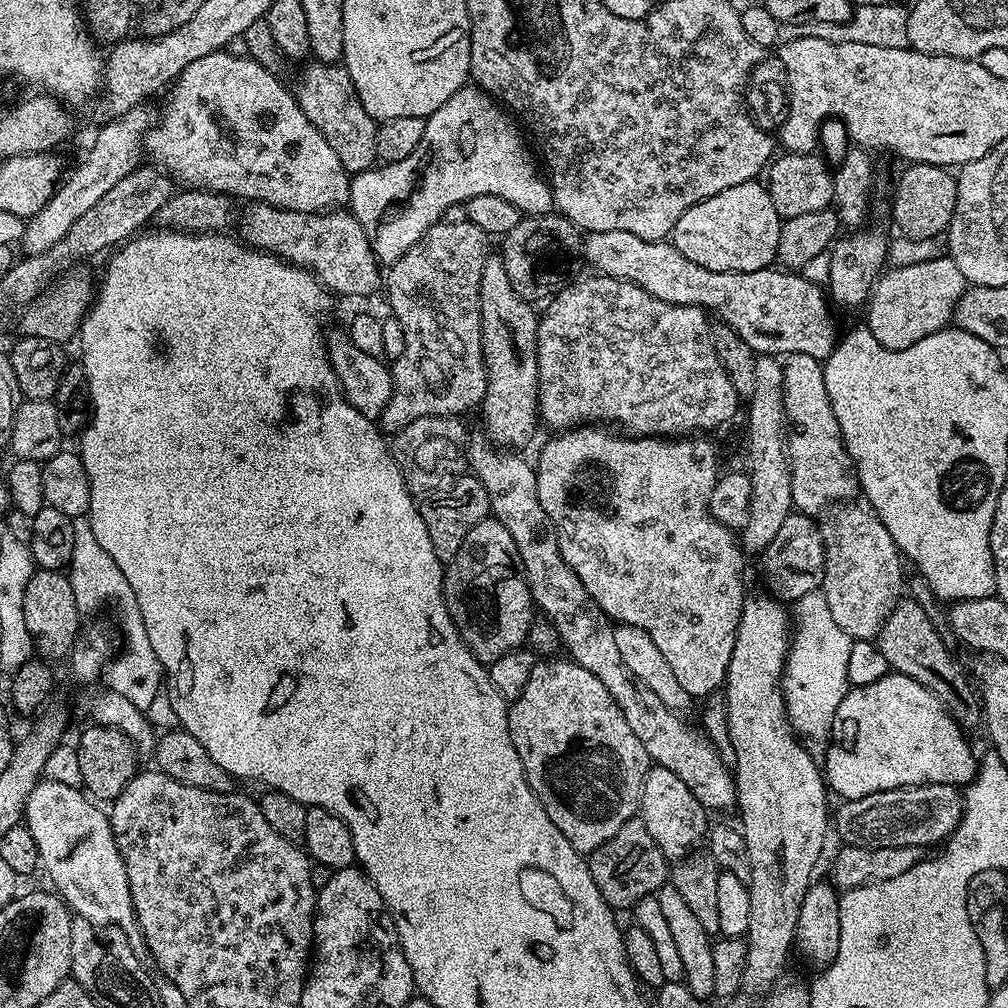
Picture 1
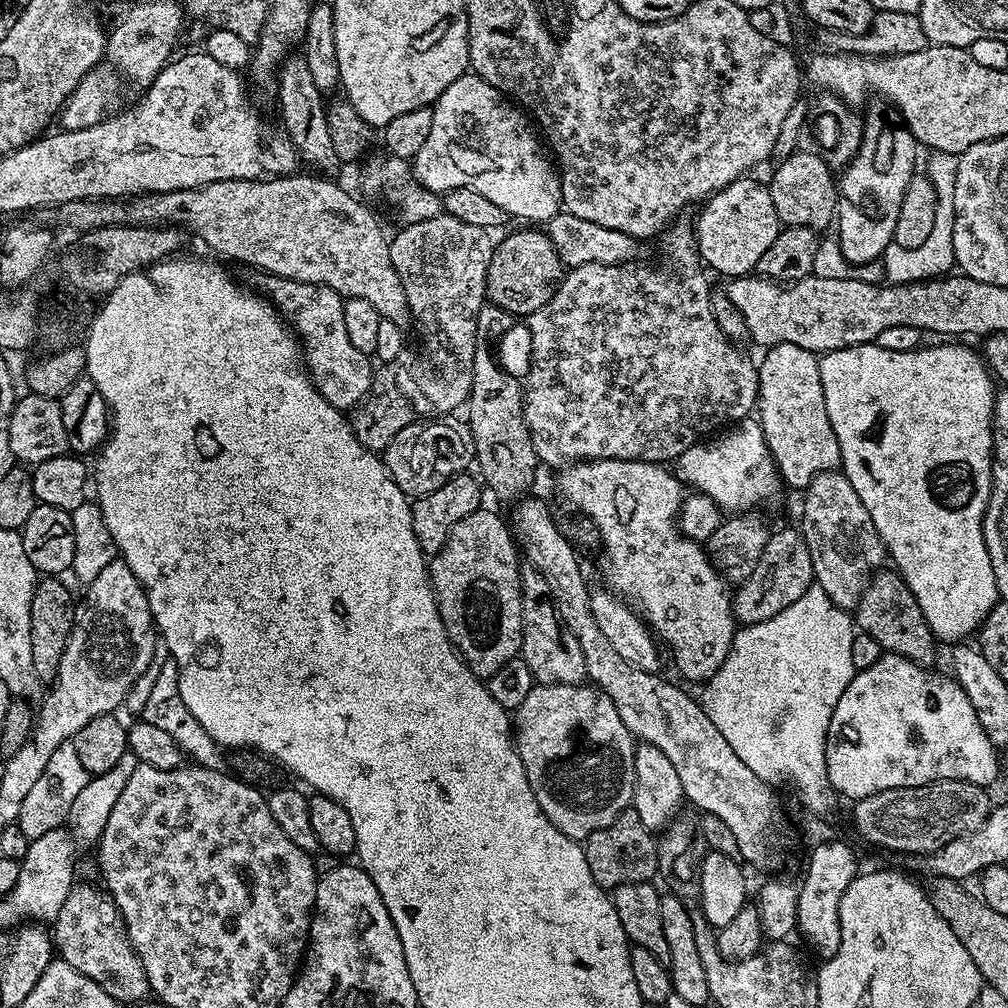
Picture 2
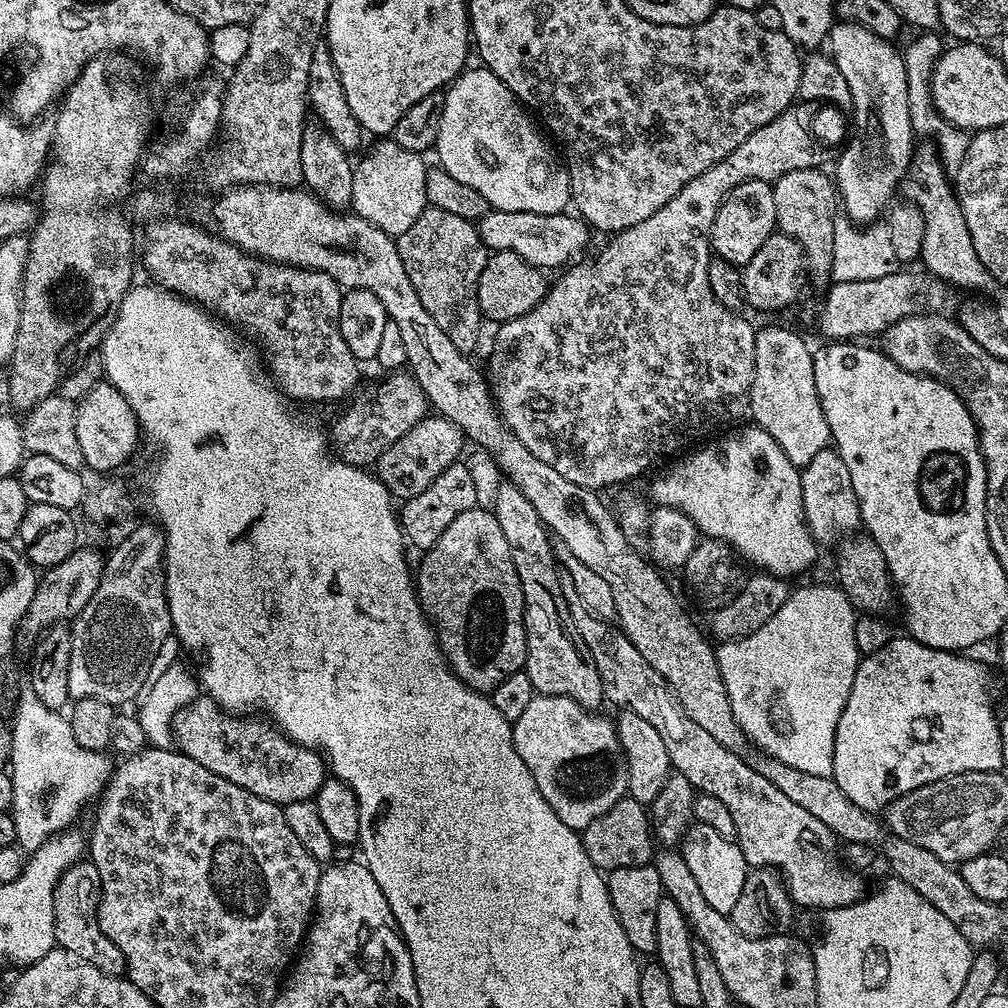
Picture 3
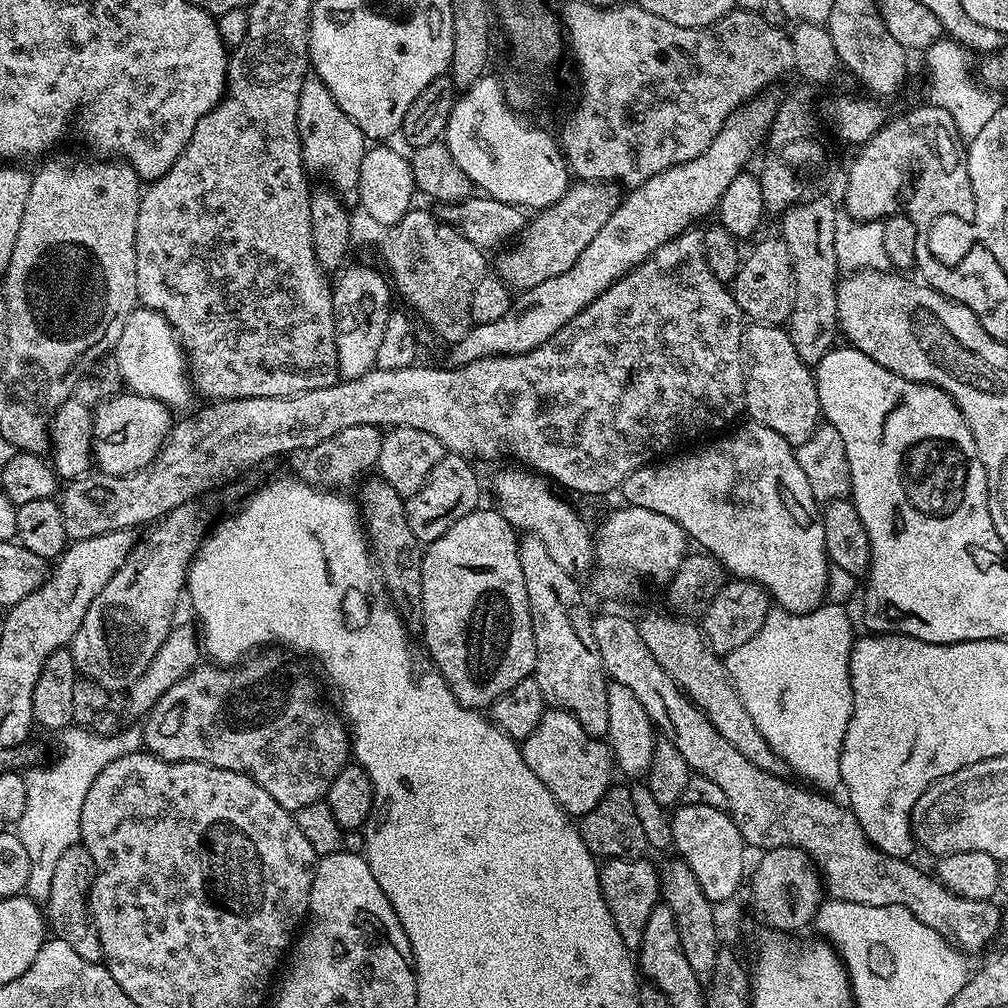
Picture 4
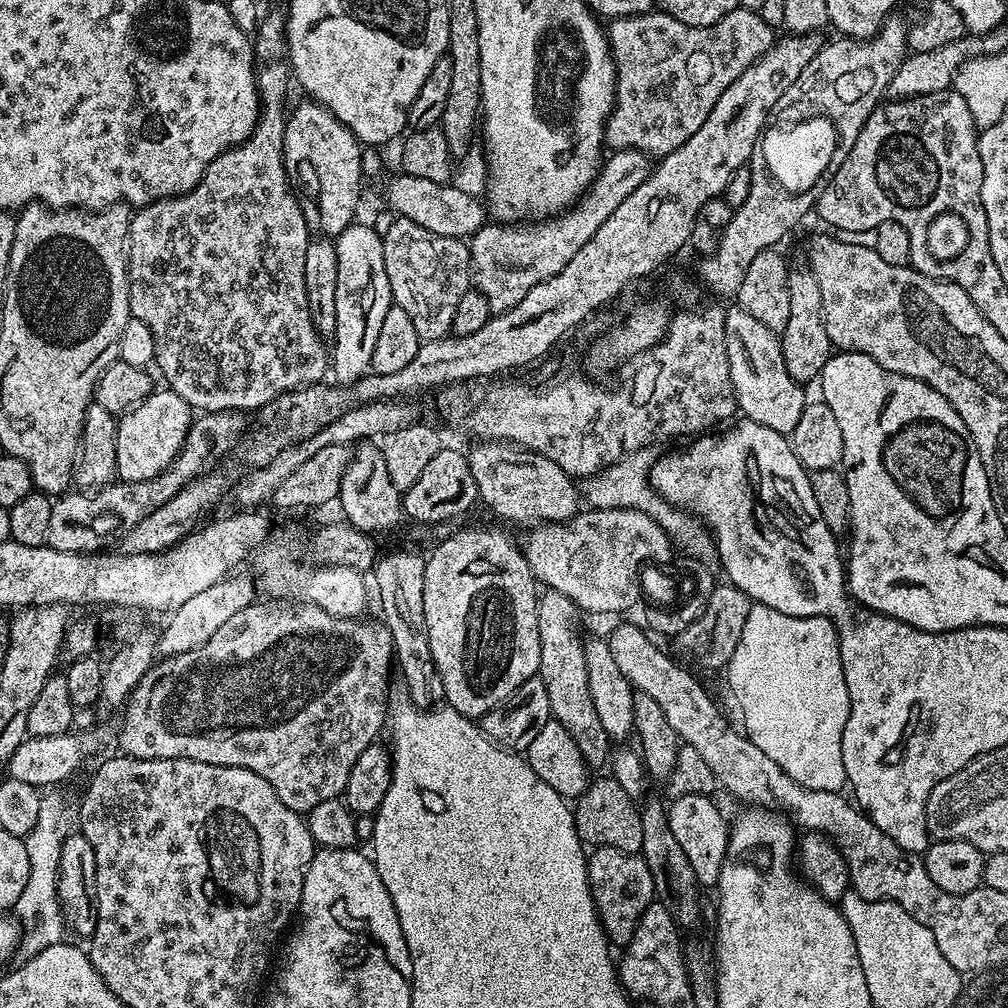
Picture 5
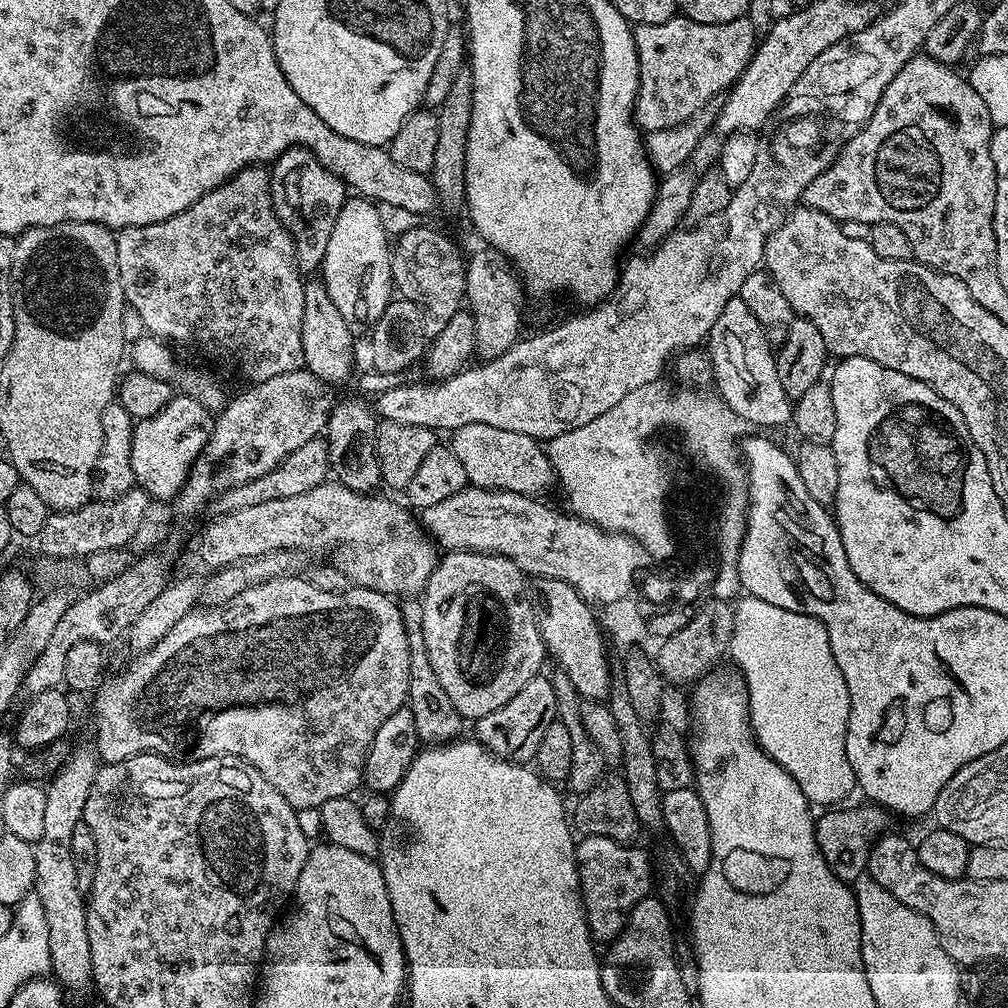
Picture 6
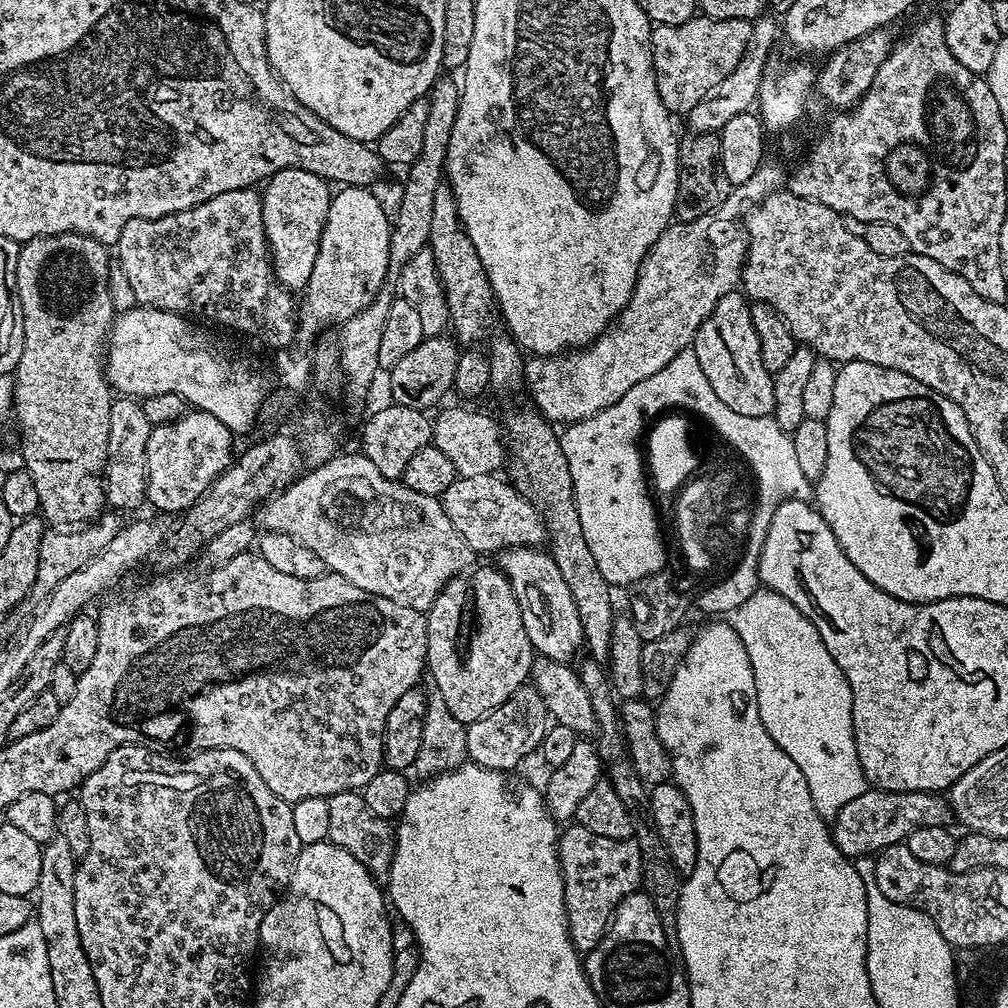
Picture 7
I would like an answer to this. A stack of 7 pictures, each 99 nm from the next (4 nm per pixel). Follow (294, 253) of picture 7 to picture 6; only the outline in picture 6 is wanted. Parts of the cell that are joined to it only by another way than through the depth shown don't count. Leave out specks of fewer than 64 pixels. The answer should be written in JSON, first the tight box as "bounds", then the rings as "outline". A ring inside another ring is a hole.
{"bounds":[270,148,346,273],"outline":[[[287,148],[277,160],[271,161],[270,175],[274,210],[296,244],[296,263],[301,273],[315,273],[312,271],[315,268],[317,271],[326,258],[330,233],[346,199],[346,185],[339,176],[322,166],[308,148]]]}

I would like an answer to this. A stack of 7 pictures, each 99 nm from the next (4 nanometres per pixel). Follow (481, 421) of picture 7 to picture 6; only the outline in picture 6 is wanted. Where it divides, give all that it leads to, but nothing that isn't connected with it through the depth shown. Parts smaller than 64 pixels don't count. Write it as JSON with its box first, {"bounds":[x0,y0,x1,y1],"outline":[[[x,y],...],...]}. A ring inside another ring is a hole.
{"bounds":[450,422,554,498],"outline":[[[474,422],[451,433],[450,447],[466,469],[469,485],[536,498],[544,494],[540,492],[546,491],[552,480],[554,484],[547,451],[526,434],[514,434],[514,430],[498,430],[498,426],[482,426],[482,422]]]}

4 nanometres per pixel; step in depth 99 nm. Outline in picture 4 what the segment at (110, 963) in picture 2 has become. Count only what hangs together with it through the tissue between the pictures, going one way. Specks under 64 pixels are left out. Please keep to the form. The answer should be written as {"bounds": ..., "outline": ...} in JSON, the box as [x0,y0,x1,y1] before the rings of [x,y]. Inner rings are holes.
{"bounds":[46,843,104,964],"outline":[[[81,843],[70,846],[70,850],[66,850],[66,854],[62,854],[62,858],[54,870],[54,879],[50,881],[50,898],[46,901],[46,924],[55,939],[66,942],[66,946],[71,946],[81,958],[99,964],[103,961],[104,955],[98,938],[98,930],[92,923],[91,912],[88,911],[88,892],[92,889],[94,877],[96,877],[96,867],[94,858],[90,858],[90,850],[86,850]]]}

